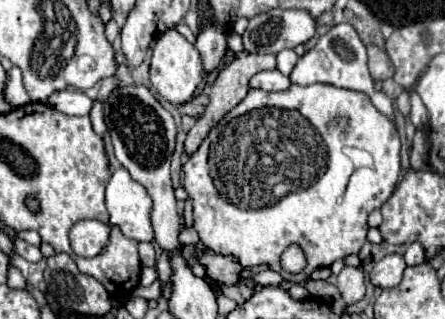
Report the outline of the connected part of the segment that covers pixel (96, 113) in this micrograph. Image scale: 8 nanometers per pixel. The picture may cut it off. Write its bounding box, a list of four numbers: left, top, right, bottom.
[90,100,106,134]

